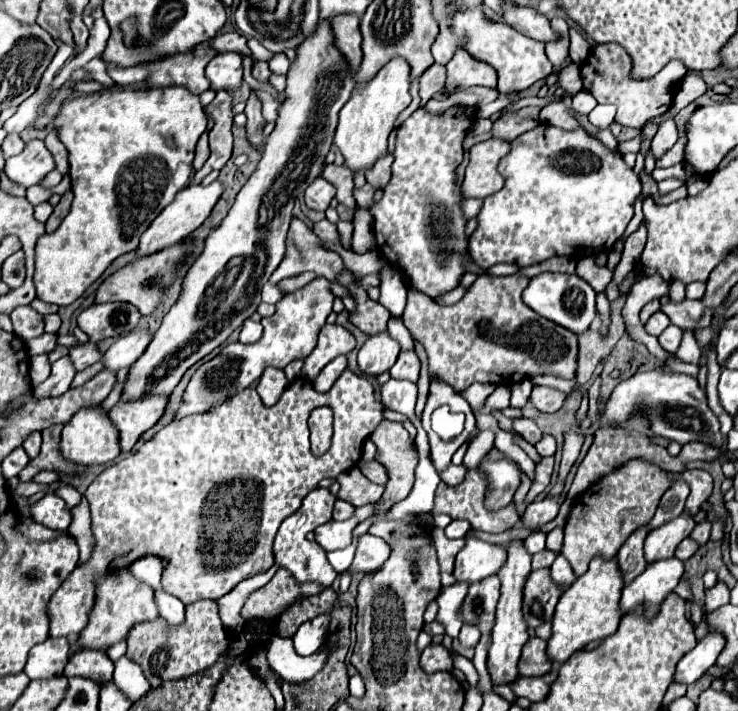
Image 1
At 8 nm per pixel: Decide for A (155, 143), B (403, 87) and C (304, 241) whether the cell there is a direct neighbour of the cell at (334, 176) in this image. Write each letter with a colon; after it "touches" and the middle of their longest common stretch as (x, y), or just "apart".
A: apart
B: touches (348, 168)
C: apart

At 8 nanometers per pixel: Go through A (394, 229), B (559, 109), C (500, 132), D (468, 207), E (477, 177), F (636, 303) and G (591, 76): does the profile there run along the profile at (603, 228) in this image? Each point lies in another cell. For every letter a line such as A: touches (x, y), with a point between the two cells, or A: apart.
A: touches (467, 244)
B: touches (558, 125)
C: touches (525, 132)
D: touches (479, 208)
E: touches (500, 173)
F: apart
G: apart

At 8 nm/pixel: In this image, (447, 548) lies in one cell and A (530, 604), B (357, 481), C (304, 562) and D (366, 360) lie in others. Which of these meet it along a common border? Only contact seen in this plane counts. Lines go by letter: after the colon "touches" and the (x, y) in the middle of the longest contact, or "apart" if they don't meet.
A: apart
B: apart
C: apart
D: apart

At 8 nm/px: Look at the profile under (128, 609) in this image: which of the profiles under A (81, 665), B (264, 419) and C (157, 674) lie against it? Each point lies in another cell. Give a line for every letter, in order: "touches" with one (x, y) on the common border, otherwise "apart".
A: touches (93, 649)
B: touches (95, 596)
C: touches (138, 623)

